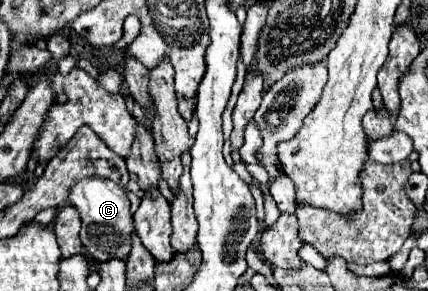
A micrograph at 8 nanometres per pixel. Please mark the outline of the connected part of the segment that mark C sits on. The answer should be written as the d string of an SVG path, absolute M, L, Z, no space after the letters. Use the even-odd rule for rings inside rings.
M100 176L80 178L70 188L68 204L76 206L80 212L80 220L82 220L80 240L96 262L106 262L108 258L114 258L114 256L126 260L134 224L130 214L130 200L116 182L112 182L110 178L100 178Z

